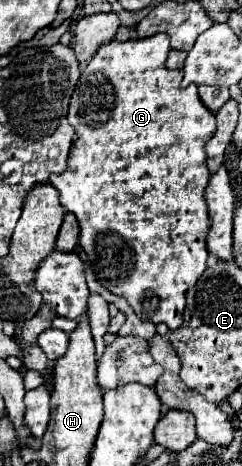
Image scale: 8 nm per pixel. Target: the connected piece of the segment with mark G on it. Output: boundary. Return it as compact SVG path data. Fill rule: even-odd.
M155 34L151 38L141 38L141 40L129 39L125 41L113 40L109 44L103 44L97 54L93 56L93 60L83 68L81 78L75 86L75 92L71 96L71 106L69 106L69 114L67 120L69 124L73 124L75 128L75 140L71 144L71 152L69 152L69 166L63 174L59 176L51 176L51 184L57 188L61 204L73 212L79 220L79 226L83 230L83 234L79 236L79 244L83 244L97 280L109 288L113 294L119 294L123 298L127 298L127 302L131 304L131 308L135 310L135 314L145 320L145 322L153 322L153 324L167 324L169 330L175 330L183 324L183 308L185 308L185 294L187 290L201 278L201 274L205 272L205 262L207 262L207 248L205 248L205 236L209 232L209 212L207 212L207 202L205 202L205 188L209 182L209 170L205 164L205 144L207 140L211 140L213 132L217 130L215 126L215 114L209 112L205 108L205 104L201 104L201 98L197 94L197 86L189 86L189 88L181 88L181 80L183 80L183 72L181 70L169 70L165 66L167 54L169 54L171 46L169 46L169 36L165 34Z

